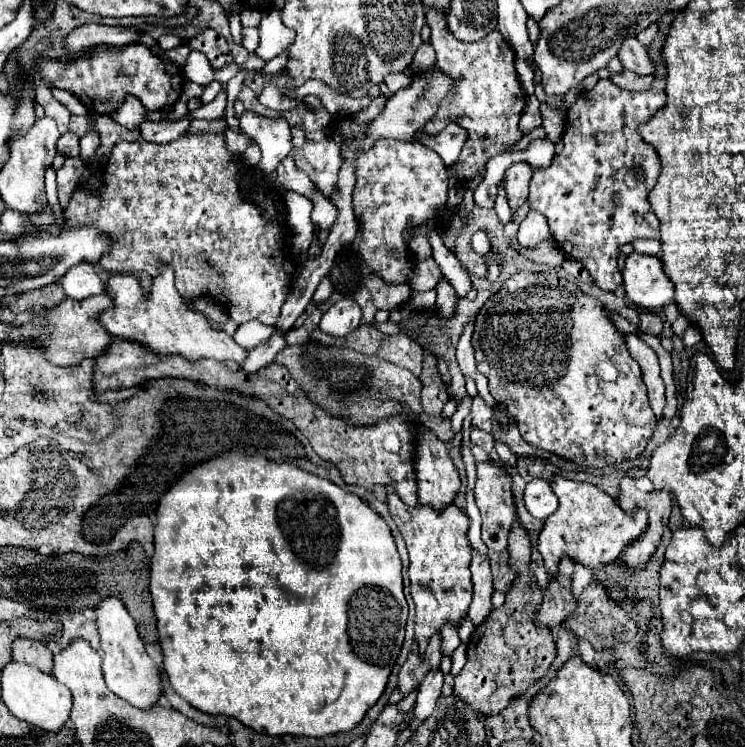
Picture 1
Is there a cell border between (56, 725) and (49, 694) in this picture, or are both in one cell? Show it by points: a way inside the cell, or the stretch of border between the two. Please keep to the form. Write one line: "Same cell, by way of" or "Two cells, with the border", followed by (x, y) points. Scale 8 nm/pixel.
Same cell, by way of (57, 710)

